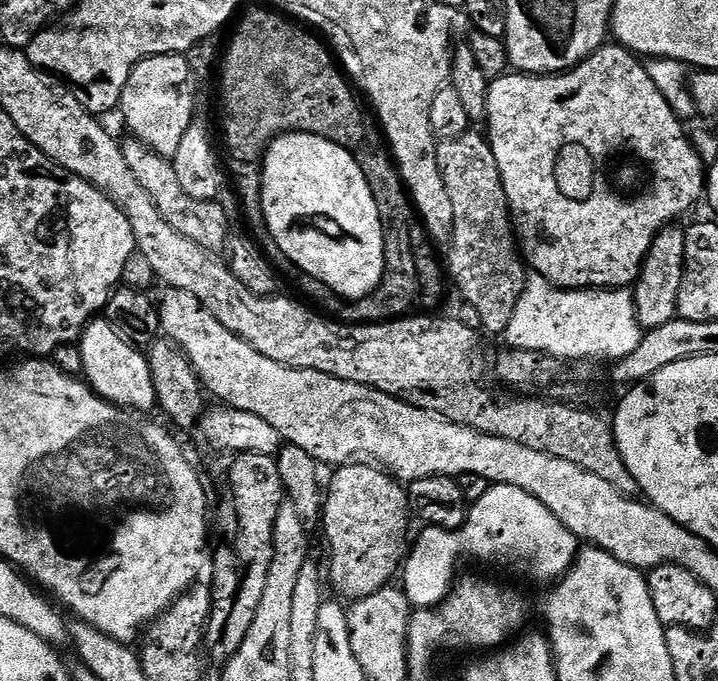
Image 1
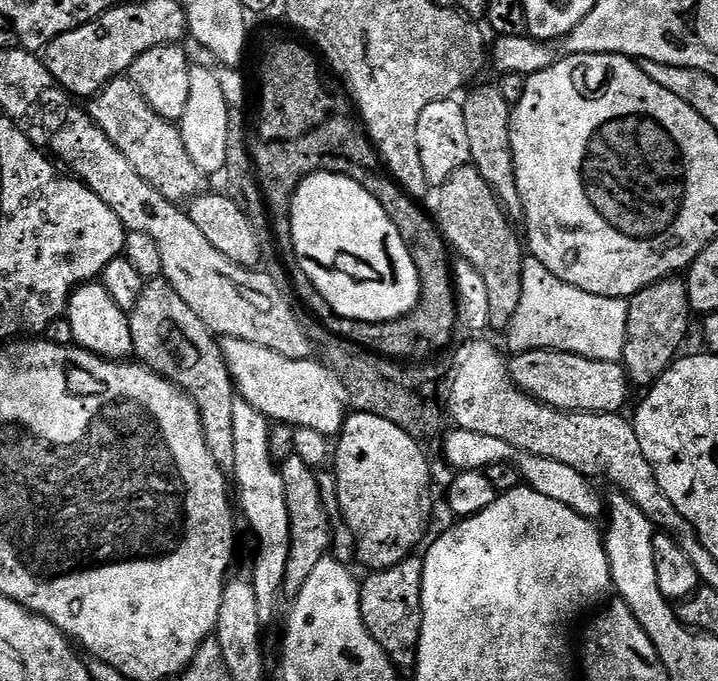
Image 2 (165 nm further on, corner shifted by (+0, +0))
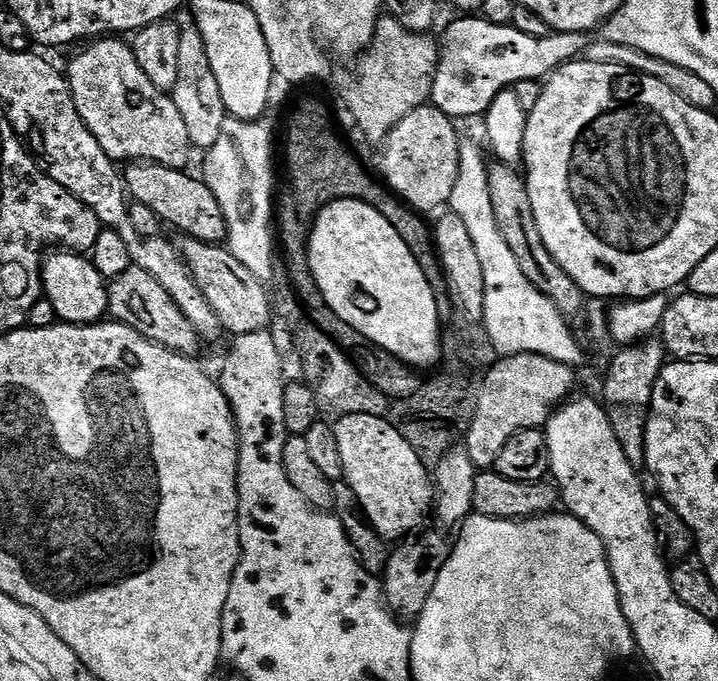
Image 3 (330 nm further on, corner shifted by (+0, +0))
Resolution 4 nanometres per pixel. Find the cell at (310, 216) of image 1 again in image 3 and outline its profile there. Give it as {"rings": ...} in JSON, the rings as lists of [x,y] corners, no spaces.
{"rings":[[[335,200],[333,204],[327,204],[312,222],[312,233],[308,239],[308,265],[314,274],[314,282],[318,282],[318,290],[322,290],[322,298],[328,303],[330,310],[334,310],[334,314],[338,314],[338,318],[342,318],[342,322],[354,326],[354,330],[358,330],[358,334],[362,334],[371,344],[394,354],[403,364],[408,364],[417,370],[432,368],[436,363],[438,363],[437,365],[441,363],[440,319],[442,319],[442,313],[440,301],[436,299],[432,283],[426,278],[424,267],[416,259],[410,246],[406,246],[406,242],[402,242],[402,234],[398,234],[398,230],[394,226],[390,226],[390,222],[386,222],[386,218],[382,214],[378,214],[378,210],[374,210],[374,206],[366,206],[366,202],[358,202],[357,200]]]}

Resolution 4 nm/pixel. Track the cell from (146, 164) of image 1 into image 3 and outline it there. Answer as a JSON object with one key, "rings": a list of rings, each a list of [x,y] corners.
{"rings":[[[100,38],[89,43],[85,52],[80,52],[66,67],[68,89],[72,91],[74,106],[86,122],[90,134],[98,138],[98,146],[106,150],[110,159],[117,162],[151,162],[167,168],[187,169],[188,159],[194,155],[190,142],[190,133],[186,130],[186,122],[182,122],[182,114],[178,114],[178,106],[174,106],[171,95],[146,78],[142,66],[138,66],[136,49],[131,43],[123,44],[120,38]]]}

